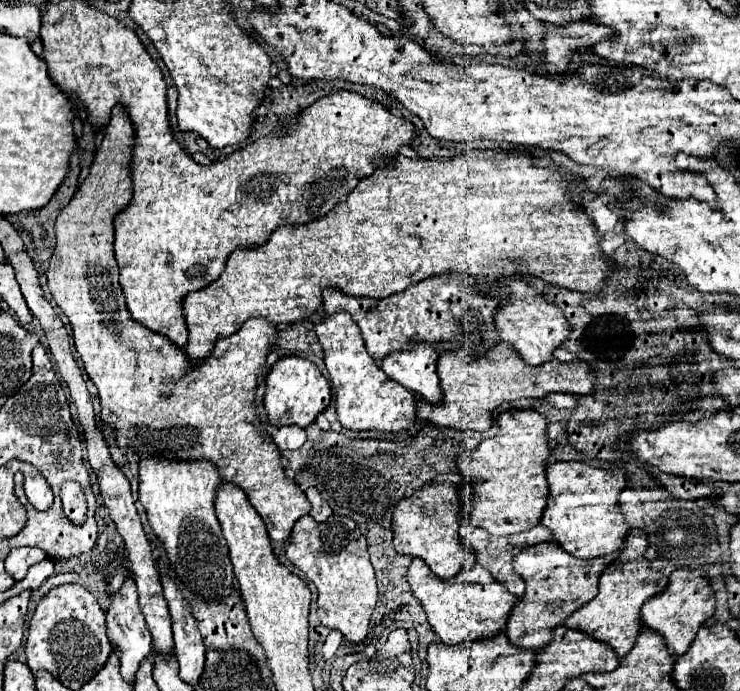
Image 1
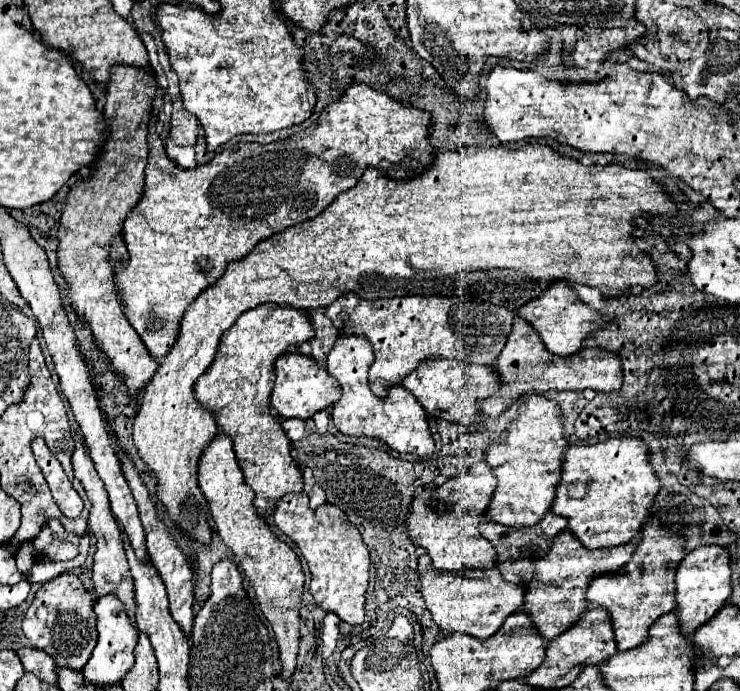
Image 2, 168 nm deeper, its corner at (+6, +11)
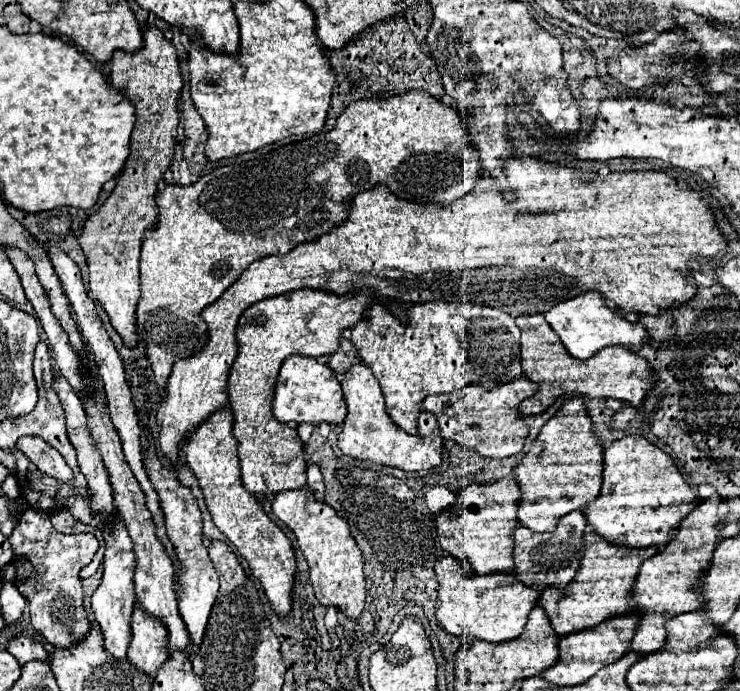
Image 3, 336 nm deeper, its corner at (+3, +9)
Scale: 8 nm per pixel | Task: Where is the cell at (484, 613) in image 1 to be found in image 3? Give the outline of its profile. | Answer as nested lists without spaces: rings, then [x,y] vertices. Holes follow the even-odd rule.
[[[453,556],[441,558],[435,564],[435,574],[439,580],[439,626],[453,636],[465,636],[465,646],[470,638],[487,642],[507,642],[517,638],[527,624],[529,612],[539,600],[539,590],[527,588],[513,574],[495,572],[479,576],[467,562]]]

